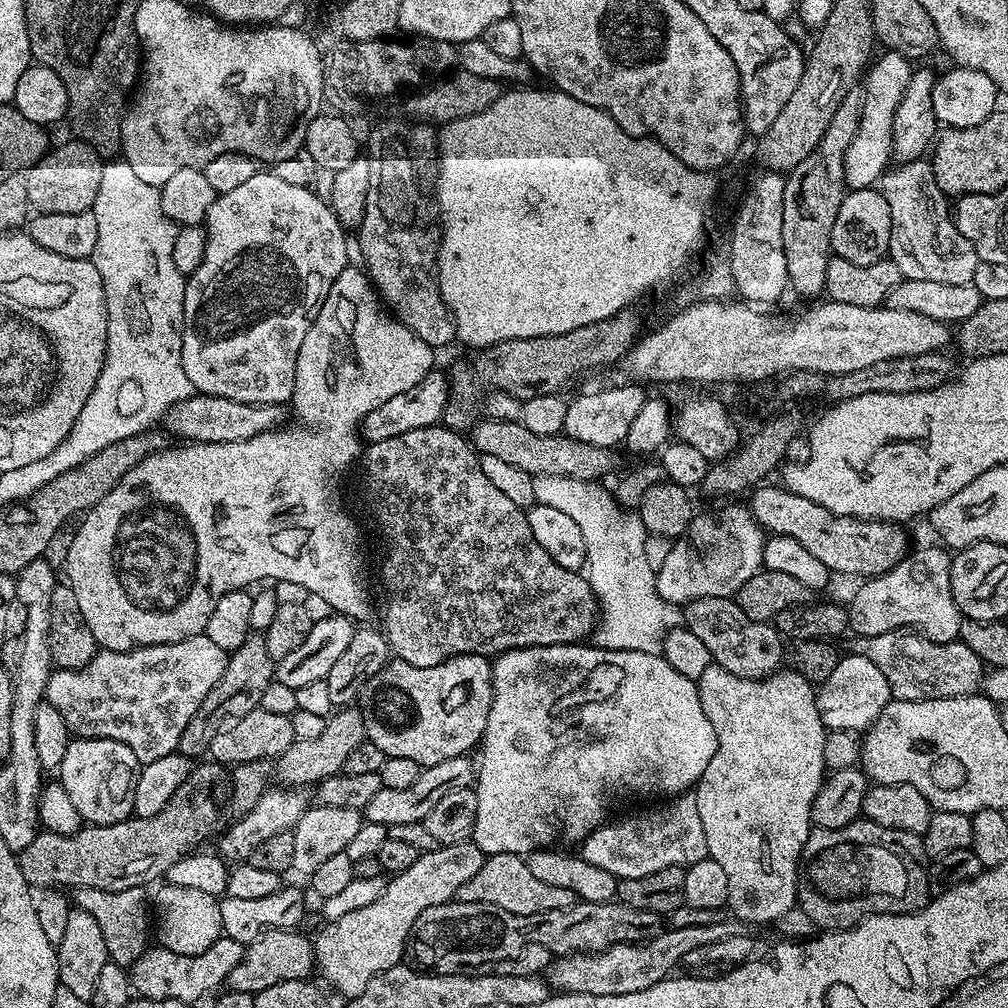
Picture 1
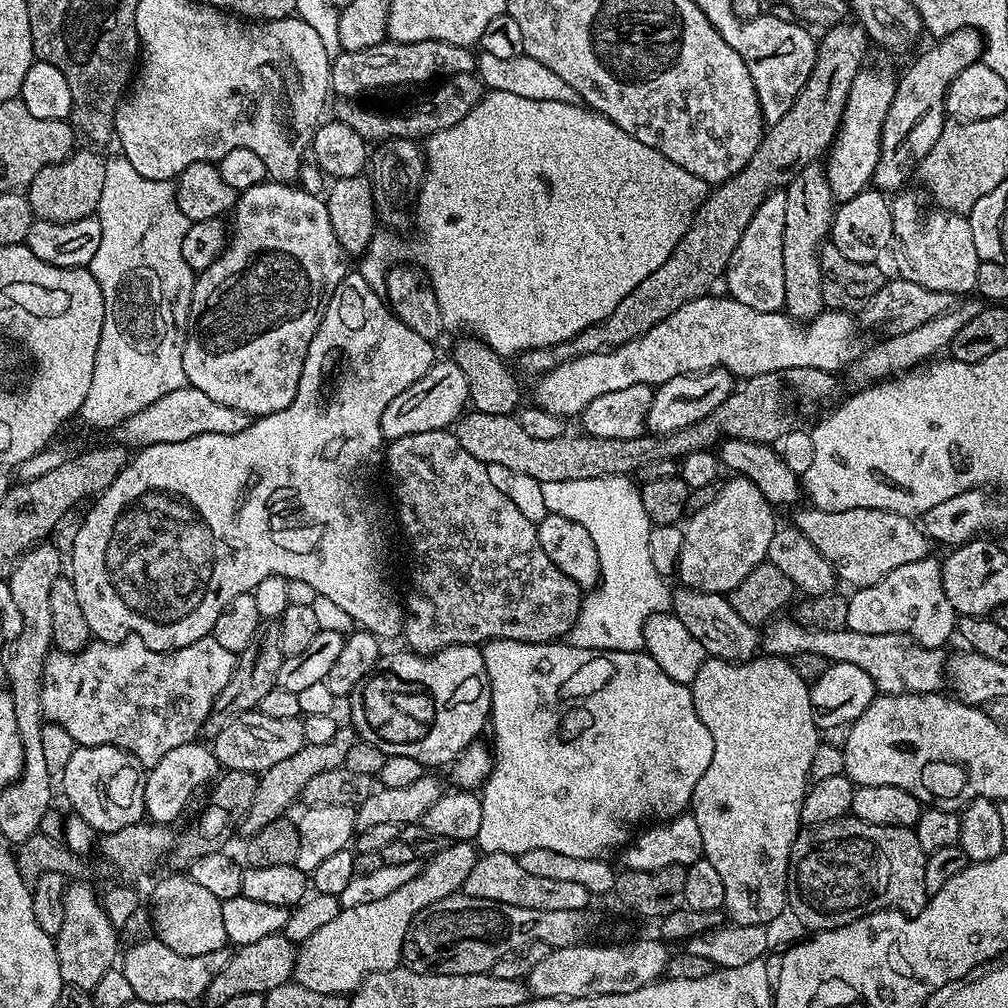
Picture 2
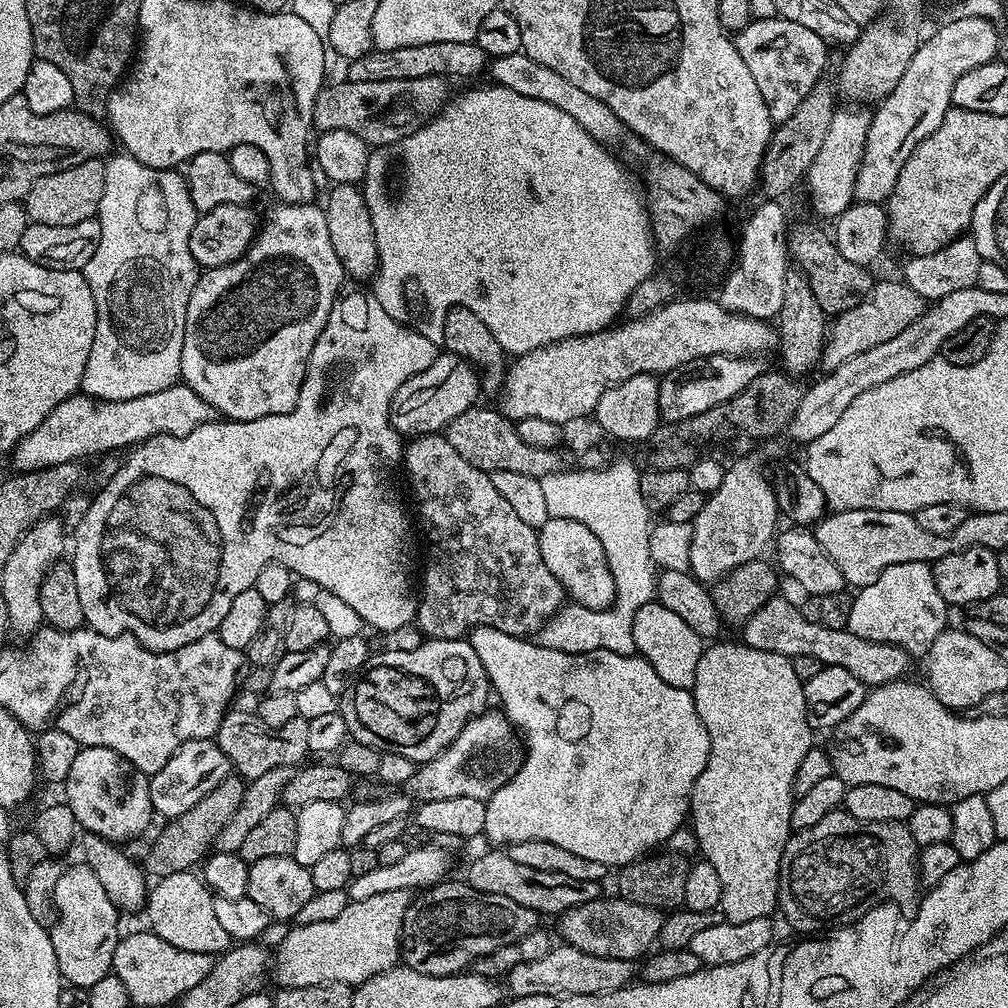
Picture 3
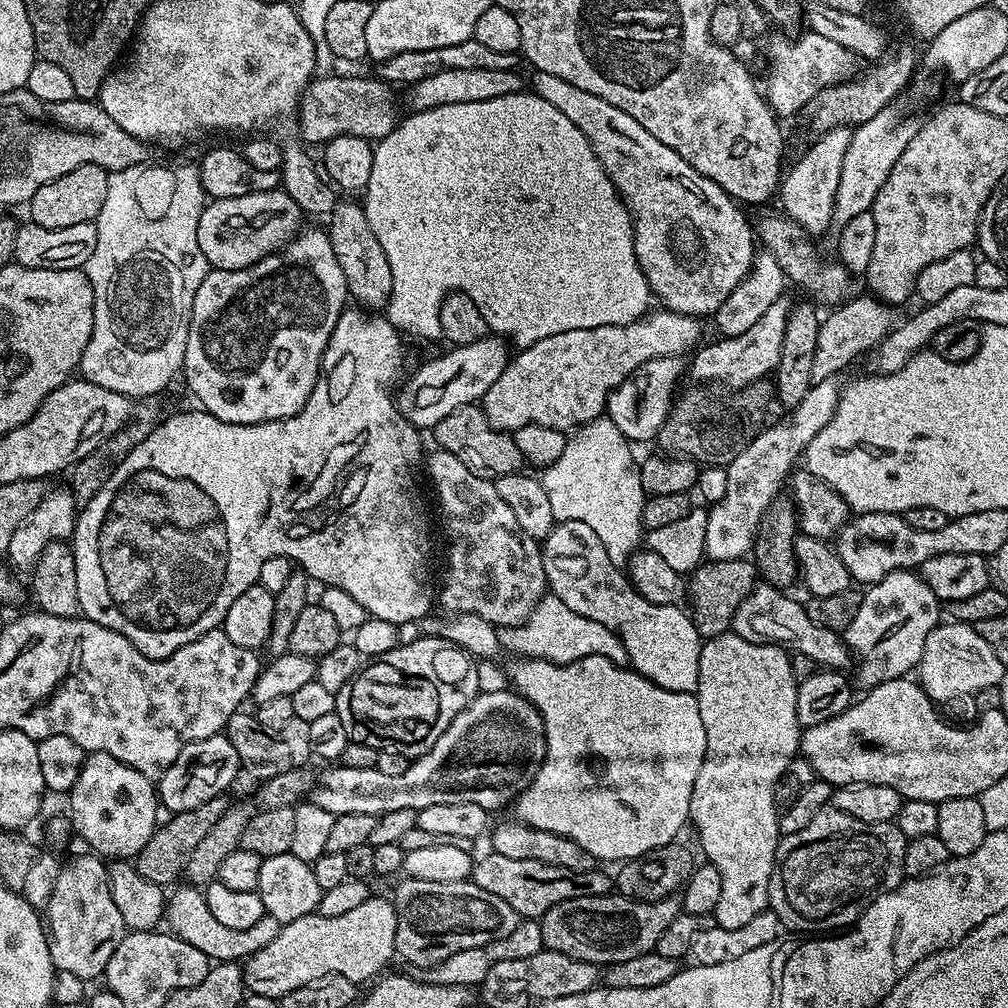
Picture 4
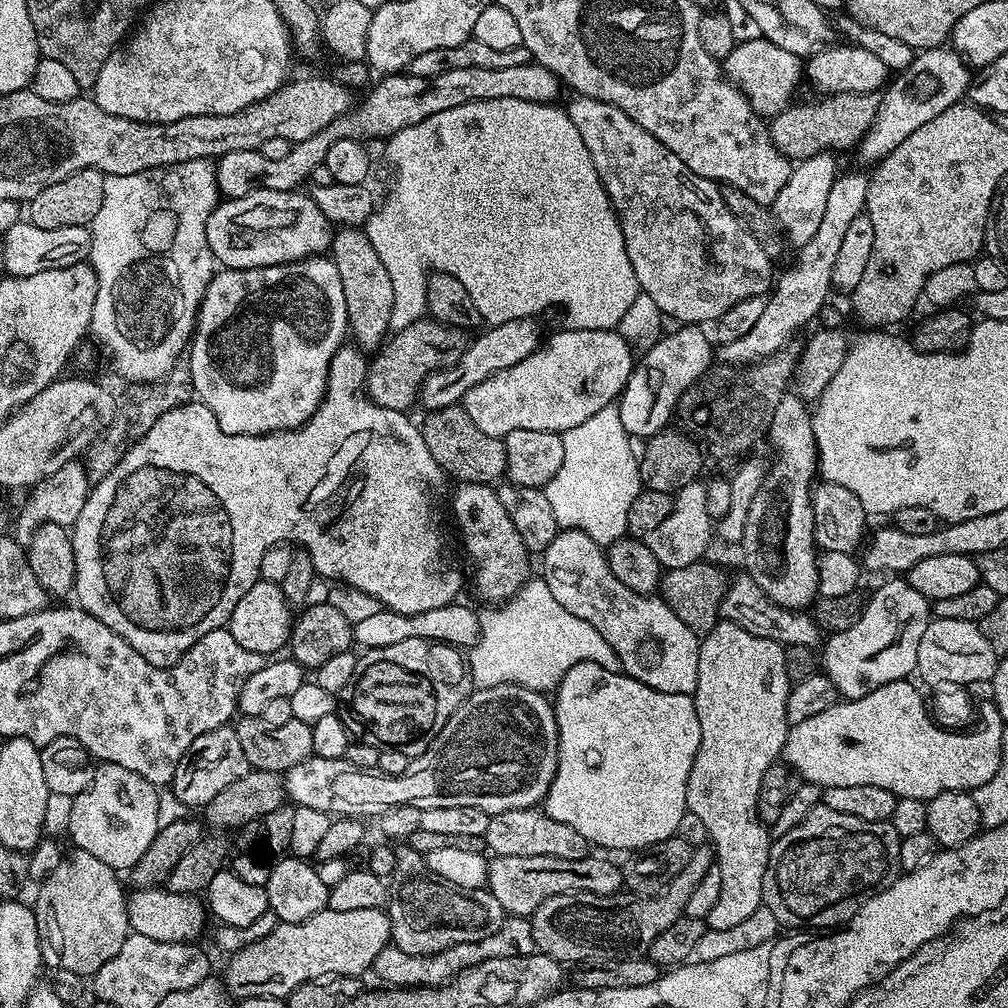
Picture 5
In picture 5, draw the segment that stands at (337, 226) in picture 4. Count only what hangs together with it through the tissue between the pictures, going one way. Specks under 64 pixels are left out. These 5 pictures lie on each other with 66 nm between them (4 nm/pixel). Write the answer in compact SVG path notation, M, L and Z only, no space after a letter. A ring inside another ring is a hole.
M363 227L335 229L330 245L330 259L338 266L338 278L342 278L342 294L346 294L346 314L351 339L361 349L379 349L390 332L390 310L394 310L394 286L390 286L390 274L382 266L382 258L370 246L370 238Z

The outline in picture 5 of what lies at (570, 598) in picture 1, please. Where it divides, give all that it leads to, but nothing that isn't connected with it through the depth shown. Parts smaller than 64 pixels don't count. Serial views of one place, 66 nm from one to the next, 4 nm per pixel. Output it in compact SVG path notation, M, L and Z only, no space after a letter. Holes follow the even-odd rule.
M491 484L455 485L452 492L452 516L460 527L464 548L476 559L474 586L477 594L488 604L502 604L513 598L525 582L531 579L530 559L532 554L522 542L506 506L498 498Z

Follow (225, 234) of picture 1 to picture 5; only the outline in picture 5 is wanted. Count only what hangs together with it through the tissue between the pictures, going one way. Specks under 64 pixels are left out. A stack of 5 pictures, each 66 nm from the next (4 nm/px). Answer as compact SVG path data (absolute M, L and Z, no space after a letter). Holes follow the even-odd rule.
M327 255L308 256L305 260L295 260L289 264L217 271L208 284L206 294L200 299L200 311L196 313L196 325L190 339L190 347L186 352L186 365L193 378L195 399L211 410L218 426L222 426L226 434L264 436L268 432L285 432L302 426L312 417L314 410L318 410L328 385L330 362L348 335L346 294L342 294L342 278L338 278L338 266L334 266L334 262Z

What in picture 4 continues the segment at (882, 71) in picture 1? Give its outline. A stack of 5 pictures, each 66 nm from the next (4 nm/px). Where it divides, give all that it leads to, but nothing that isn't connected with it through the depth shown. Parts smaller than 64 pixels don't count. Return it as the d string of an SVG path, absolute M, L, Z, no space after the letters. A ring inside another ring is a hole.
M832 128L829 132L823 132L815 138L817 140L809 146L800 161L789 173L787 171L783 175L778 189L778 204L787 216L794 218L794 222L798 222L798 226L802 226L802 230L808 232L809 236L820 238L824 231L832 228L834 198L838 194L838 180L842 178L842 162L846 159L847 147L852 141L852 132L847 128Z

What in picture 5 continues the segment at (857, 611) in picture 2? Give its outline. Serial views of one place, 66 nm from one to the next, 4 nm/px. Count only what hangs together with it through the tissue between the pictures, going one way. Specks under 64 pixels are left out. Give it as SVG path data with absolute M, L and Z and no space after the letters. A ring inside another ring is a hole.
M888 578L884 585L866 600L866 615L850 630L831 633L823 641L823 675L834 682L843 699L857 700L874 694L878 686L909 679L916 672L918 642L926 634L930 619L930 601L904 578Z

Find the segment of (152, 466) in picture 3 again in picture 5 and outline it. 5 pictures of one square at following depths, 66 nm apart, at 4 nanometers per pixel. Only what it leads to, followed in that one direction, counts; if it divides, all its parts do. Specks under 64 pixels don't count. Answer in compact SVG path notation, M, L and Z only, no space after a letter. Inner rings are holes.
M341 346L334 354L328 371L328 385L324 391L318 410L305 424L291 428L285 432L268 432L264 436L243 436L242 434L226 434L222 426L214 418L214 414L206 405L191 402L178 405L177 408L162 414L145 436L136 441L114 470L97 484L91 485L86 506L82 506L82 514L78 514L78 522L70 531L74 546L74 562L76 563L76 587L79 607L89 612L98 622L110 626L114 634L121 636L134 650L146 658L148 664L155 668L167 668L176 664L198 641L210 630L223 628L232 616L234 606L260 579L262 554L270 550L270 546L281 542L304 549L309 552L310 559L316 567L317 577L349 584L366 594L370 594L387 611L398 614L422 614L422 610L438 610L438 606L446 606L457 599L460 587L464 584L464 576L444 557L444 536L436 532L436 500L444 492L446 473L438 462L434 462L434 454L430 454L430 446L426 446L424 435L420 433L420 424L411 420L408 412L386 410L369 399L364 391L364 380L368 377L369 357L359 347Z

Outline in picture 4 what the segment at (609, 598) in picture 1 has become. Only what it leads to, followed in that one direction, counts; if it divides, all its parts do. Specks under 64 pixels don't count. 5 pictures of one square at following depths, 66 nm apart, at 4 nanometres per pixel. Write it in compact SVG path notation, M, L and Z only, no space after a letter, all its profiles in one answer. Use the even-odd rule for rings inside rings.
M601 416L591 423L583 425L568 441L562 454L543 471L540 481L549 495L557 523L578 521L590 526L594 534L601 538L602 544L610 556L612 564L622 566L629 556L637 551L636 544L644 536L642 512L646 494L642 490L639 463L632 456L631 443L607 416ZM536 608L529 614L529 618L520 627L509 627L506 634L506 644L513 648L520 658L529 660L548 660L552 664L569 664L575 660L582 658L590 658L591 656L601 656L606 658L612 664L621 666L628 664L628 655L622 646L620 639L616 637L615 632L611 632L606 626L602 626L598 622L594 622L590 618L582 618L582 614L574 614L574 610L569 608Z

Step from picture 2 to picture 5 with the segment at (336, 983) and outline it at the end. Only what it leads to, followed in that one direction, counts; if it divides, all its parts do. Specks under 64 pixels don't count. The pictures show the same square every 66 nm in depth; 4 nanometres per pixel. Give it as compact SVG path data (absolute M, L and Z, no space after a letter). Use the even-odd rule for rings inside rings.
M328 907L322 909L320 913L314 914L310 918L306 918L302 922L294 922L293 924L277 923L274 930L270 931L270 934L264 938L259 938L256 942L250 942L244 949L240 949L237 952L231 953L227 957L228 969L222 973L222 979L225 988L228 990L229 996L235 998L237 1001L245 1000L251 996L279 996L281 998L287 998L287 996L293 992L298 986L302 986L302 982L310 982L311 980L317 980L323 976L354 976L357 978L363 977L363 972L366 973L371 969L372 964L378 958L378 954L382 954L382 950L389 947L392 939L392 923L388 917L387 911L383 907L377 907L372 909L362 910L349 910L349 911L337 911Z

